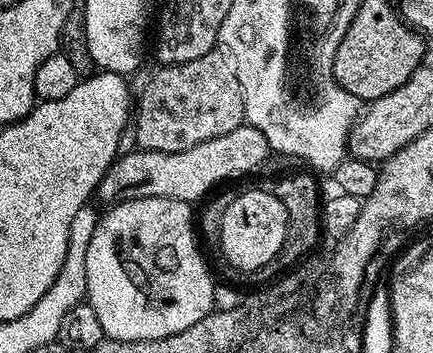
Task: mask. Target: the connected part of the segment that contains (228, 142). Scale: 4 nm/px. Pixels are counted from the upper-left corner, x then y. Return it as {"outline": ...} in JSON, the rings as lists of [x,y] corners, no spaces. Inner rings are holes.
{"outline":[[[241,126],[229,129],[229,133],[221,133],[221,137],[213,137],[209,141],[201,141],[201,145],[193,145],[193,149],[185,149],[177,153],[157,153],[156,151],[141,151],[131,149],[131,152],[120,154],[111,167],[103,174],[99,182],[97,199],[103,205],[114,205],[125,199],[140,199],[141,197],[169,197],[182,203],[194,204],[210,187],[223,183],[226,179],[239,179],[250,171],[255,171],[269,156],[269,148],[261,129]]]}

